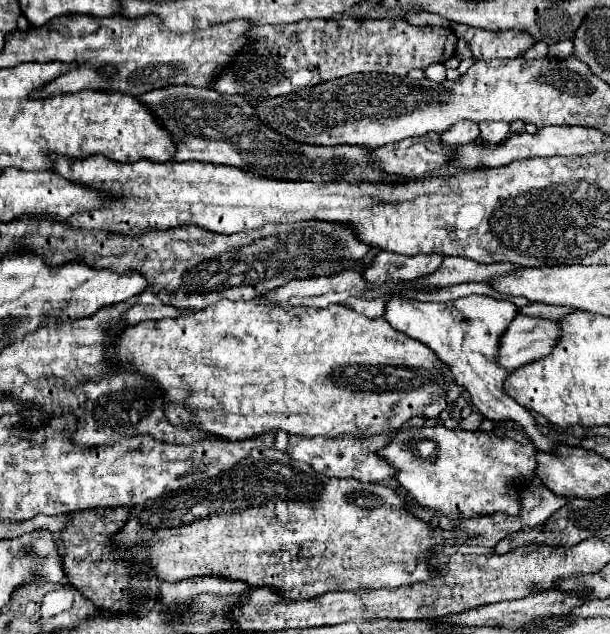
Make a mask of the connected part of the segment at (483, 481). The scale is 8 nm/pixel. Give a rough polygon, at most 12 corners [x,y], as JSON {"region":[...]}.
{"region":[[398,429],[376,451],[432,511],[518,515],[536,481],[516,429]]}

